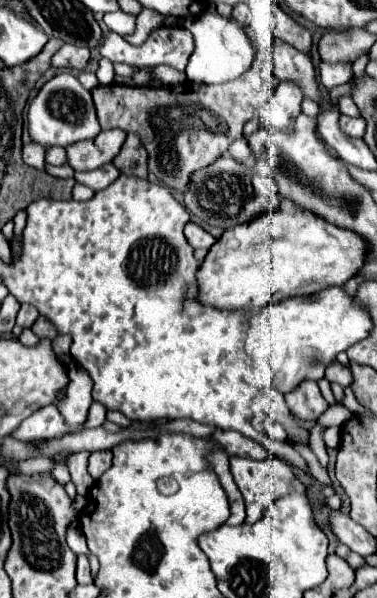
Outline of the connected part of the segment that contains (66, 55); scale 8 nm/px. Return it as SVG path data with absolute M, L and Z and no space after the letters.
M63 44L59 52L53 56L53 68L75 68L83 70L89 62L89 48Z

